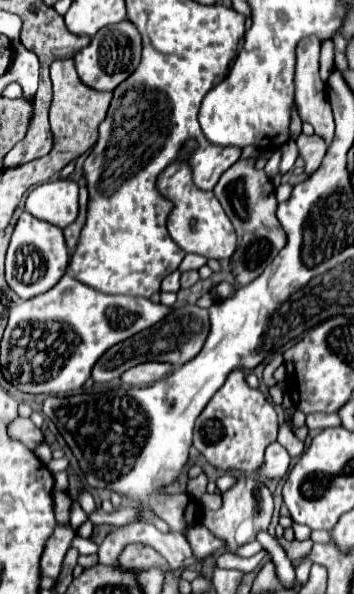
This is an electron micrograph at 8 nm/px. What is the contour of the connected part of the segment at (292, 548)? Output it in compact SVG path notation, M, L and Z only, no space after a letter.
M278 538L278 542L284 546L284 550L286 550L286 554L288 554L290 560L304 558L304 556L310 552L310 548L312 548L312 540L304 540L304 542L292 540L292 542L288 542L288 540L284 540L284 538Z

